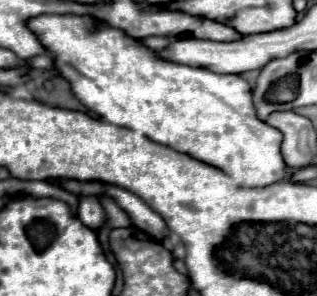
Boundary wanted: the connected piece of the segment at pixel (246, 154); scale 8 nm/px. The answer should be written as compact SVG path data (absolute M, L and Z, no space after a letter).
M37 16L29 20L29 28L55 58L55 68L71 82L75 96L101 120L141 132L157 144L215 166L243 188L261 188L285 178L281 132L257 118L251 86L239 74L215 74L207 68L161 60L153 50L143 48L139 40L125 36L125 32L109 26L97 28L91 16Z

